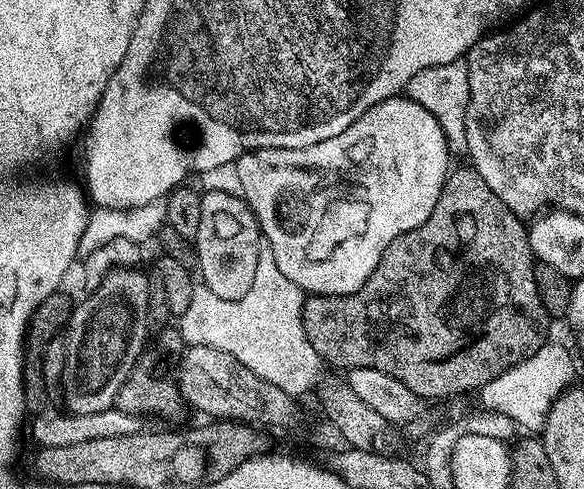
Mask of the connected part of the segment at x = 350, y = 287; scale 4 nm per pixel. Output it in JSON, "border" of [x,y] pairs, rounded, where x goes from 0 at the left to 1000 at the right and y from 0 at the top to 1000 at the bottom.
{"border":[[[683,194],[644,211],[644,219],[623,227],[623,235],[616,235],[616,243],[610,243],[610,252],[603,252],[603,260],[582,268],[582,276],[575,276],[568,284],[555,284],[534,301],[519,305],[433,305],[428,313],[409,321],[404,335],[411,350],[413,405],[428,421],[437,448],[442,450],[442,466],[454,499],[466,505],[473,546],[479,546],[479,554],[486,554],[486,562],[493,562],[493,571],[500,571],[500,579],[512,583],[519,601],[580,607],[606,599],[616,587],[623,587],[623,579],[637,562],[637,554],[644,554],[644,538],[651,538],[651,521],[658,521],[664,497],[671,497],[671,489],[719,464],[719,456],[726,456],[733,448],[733,440],[740,440],[740,423],[747,423],[747,407],[753,407],[753,391],[774,346],[771,319],[774,319],[771,294],[765,292],[760,268],[745,239],[733,227],[726,227],[726,219],[719,219],[719,211],[702,204],[693,194]]]}

